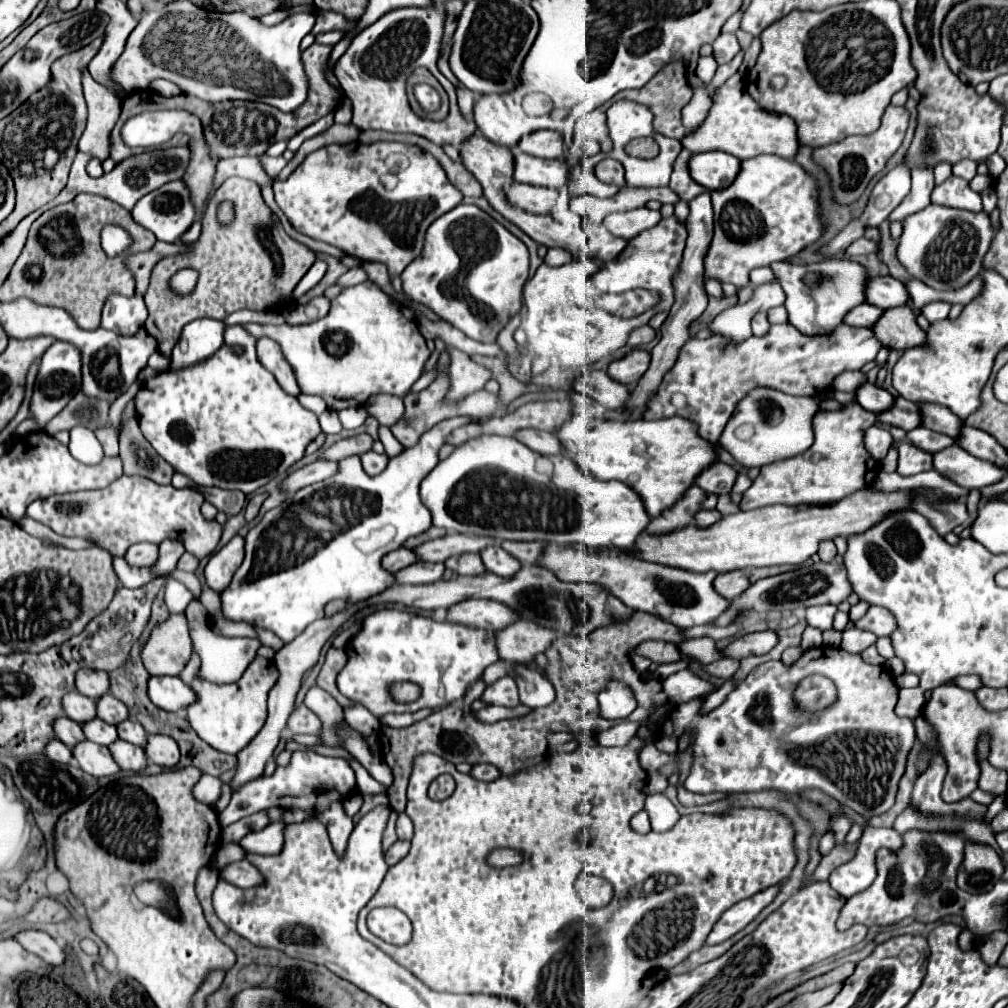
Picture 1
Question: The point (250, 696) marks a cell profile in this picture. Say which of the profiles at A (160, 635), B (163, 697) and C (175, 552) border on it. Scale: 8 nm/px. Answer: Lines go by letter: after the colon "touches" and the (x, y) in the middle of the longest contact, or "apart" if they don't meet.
A: touches (186, 663)
B: touches (192, 691)
C: apart

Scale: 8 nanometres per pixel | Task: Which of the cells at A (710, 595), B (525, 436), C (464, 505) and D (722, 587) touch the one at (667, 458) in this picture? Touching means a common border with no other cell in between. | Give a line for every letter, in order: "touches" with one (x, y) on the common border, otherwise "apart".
A: apart
B: touches (559, 442)
C: touches (608, 480)
D: apart

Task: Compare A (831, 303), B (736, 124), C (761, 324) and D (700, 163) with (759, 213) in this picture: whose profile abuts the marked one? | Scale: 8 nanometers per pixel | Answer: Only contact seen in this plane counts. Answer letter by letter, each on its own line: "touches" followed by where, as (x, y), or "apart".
A: touches (777, 261)
B: touches (768, 154)
C: apart
D: touches (722, 188)

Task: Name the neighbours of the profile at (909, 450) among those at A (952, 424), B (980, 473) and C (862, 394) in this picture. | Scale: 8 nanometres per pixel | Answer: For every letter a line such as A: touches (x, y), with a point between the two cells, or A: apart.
A: apart
B: touches (933, 461)
C: apart

